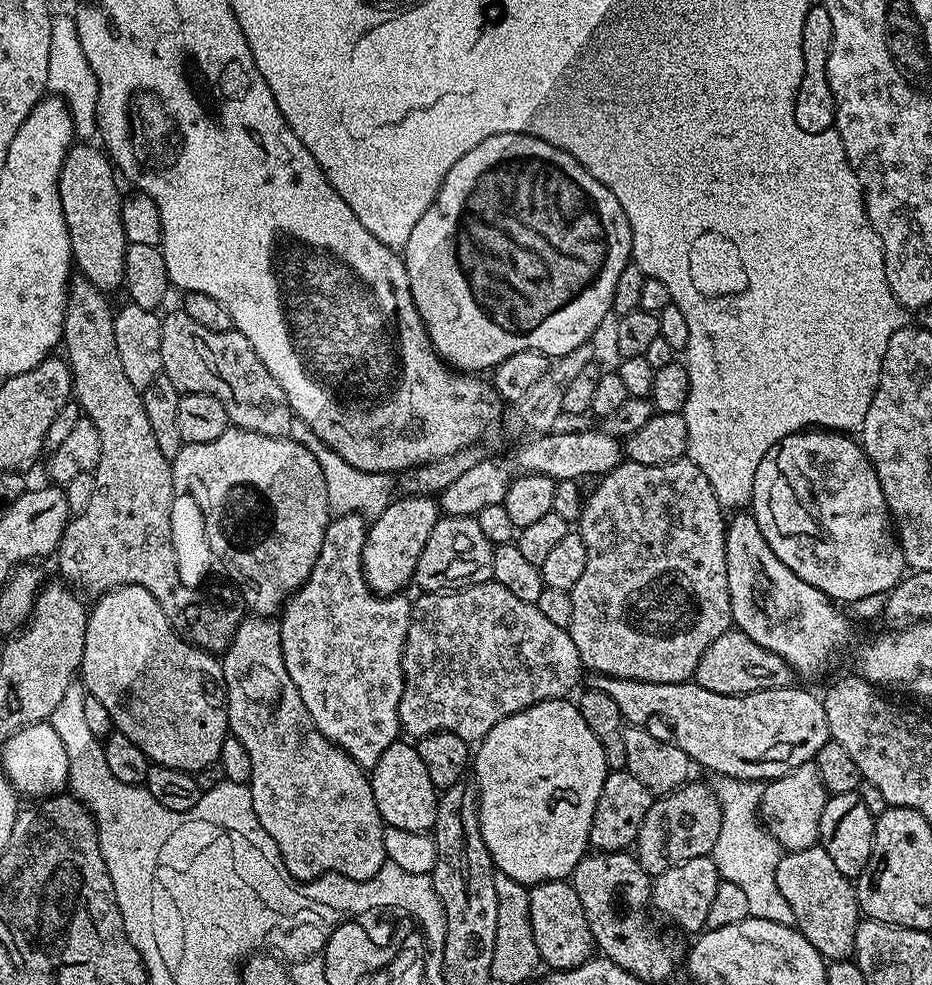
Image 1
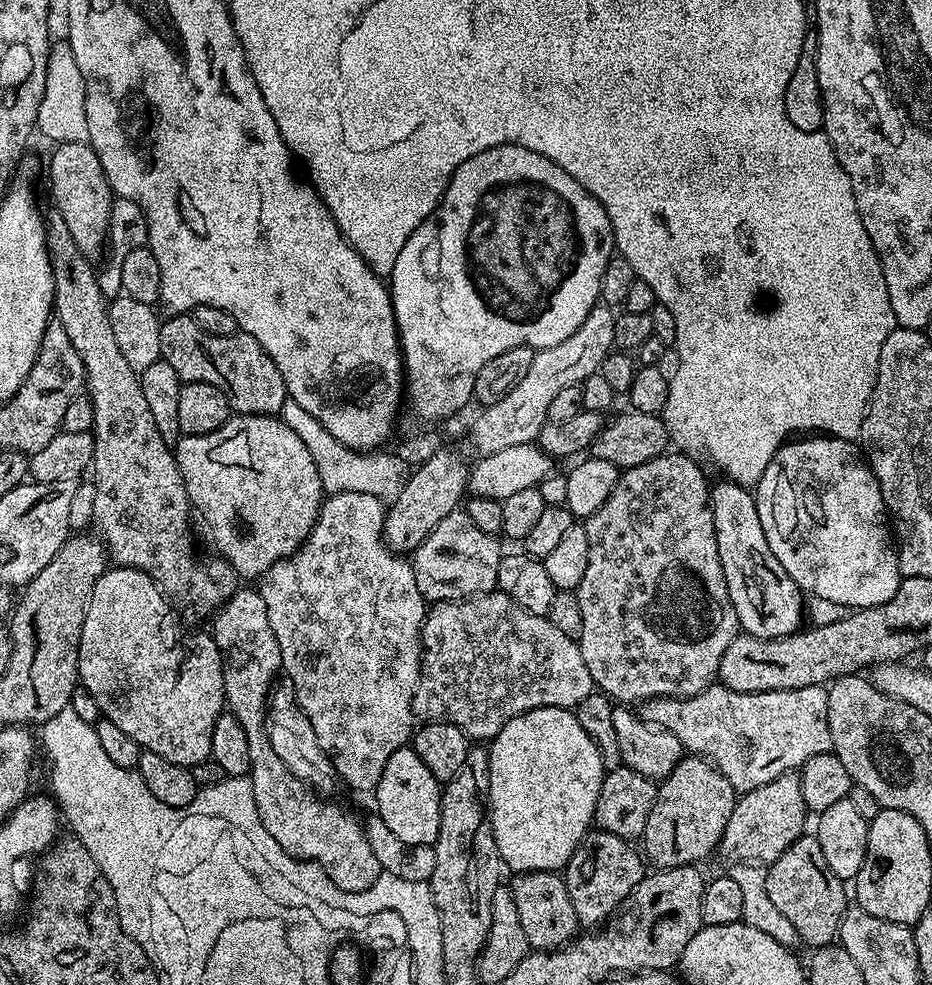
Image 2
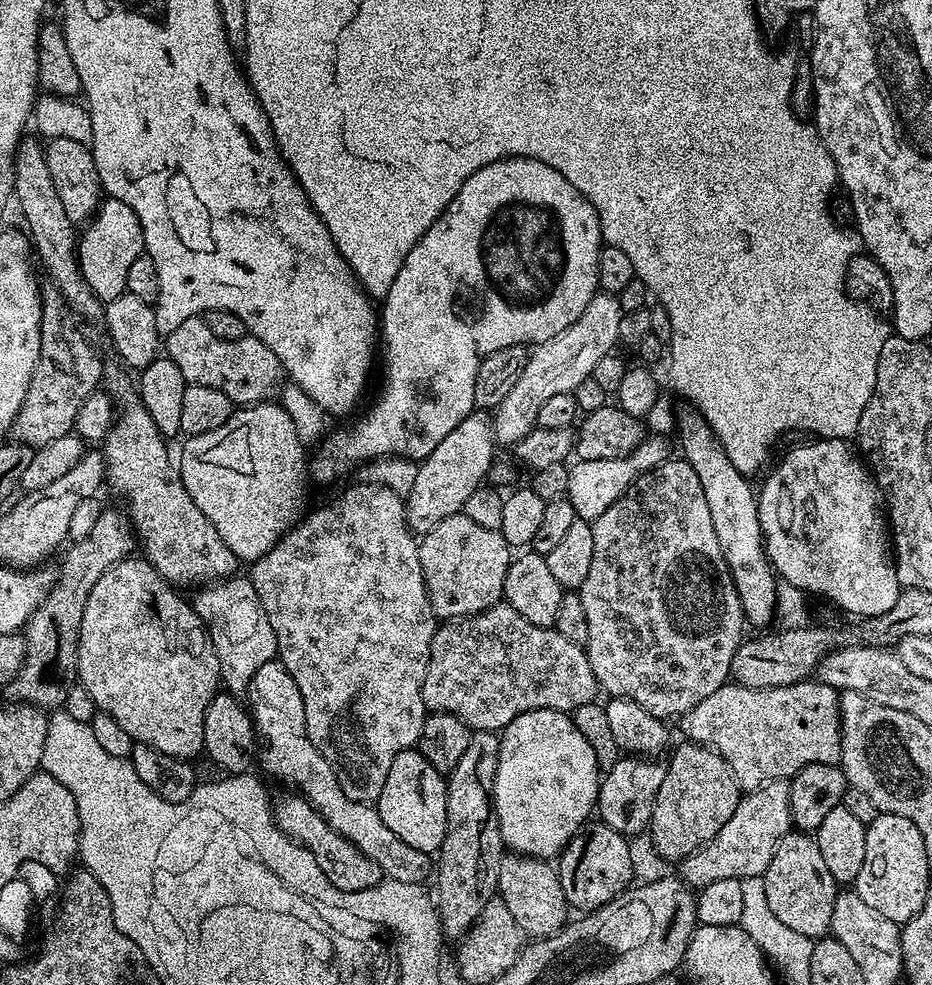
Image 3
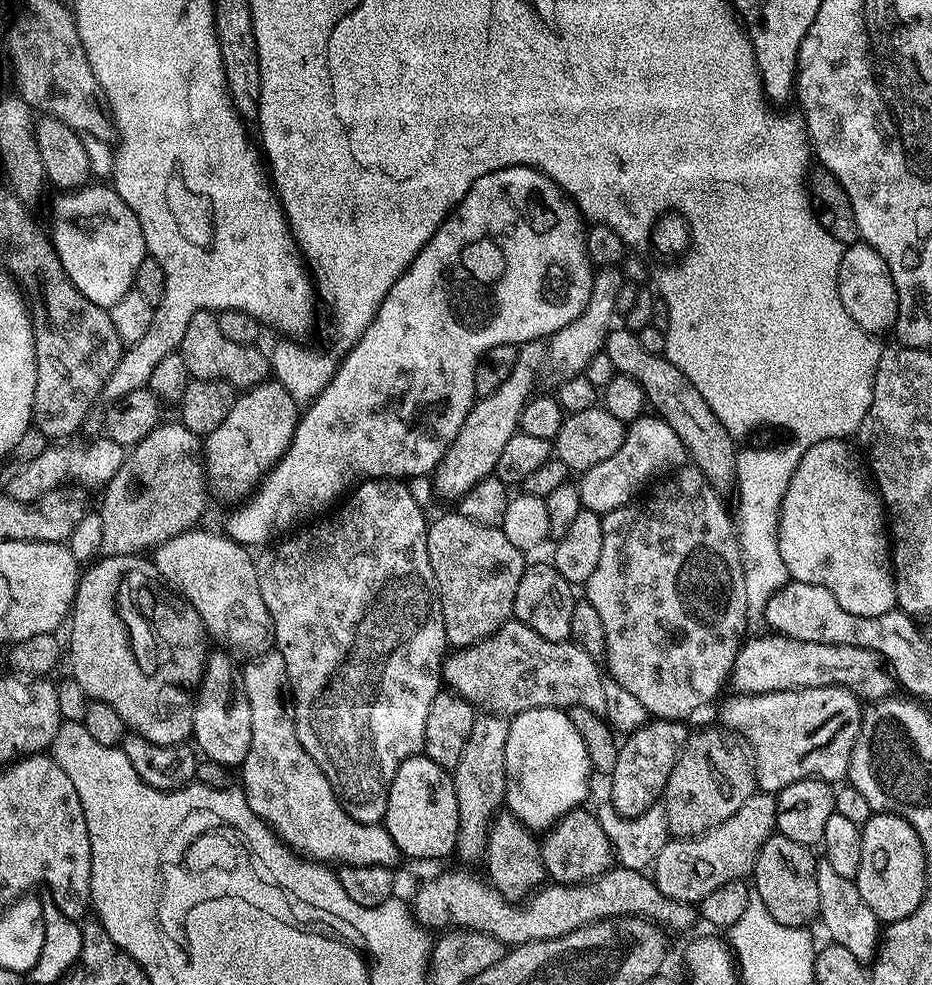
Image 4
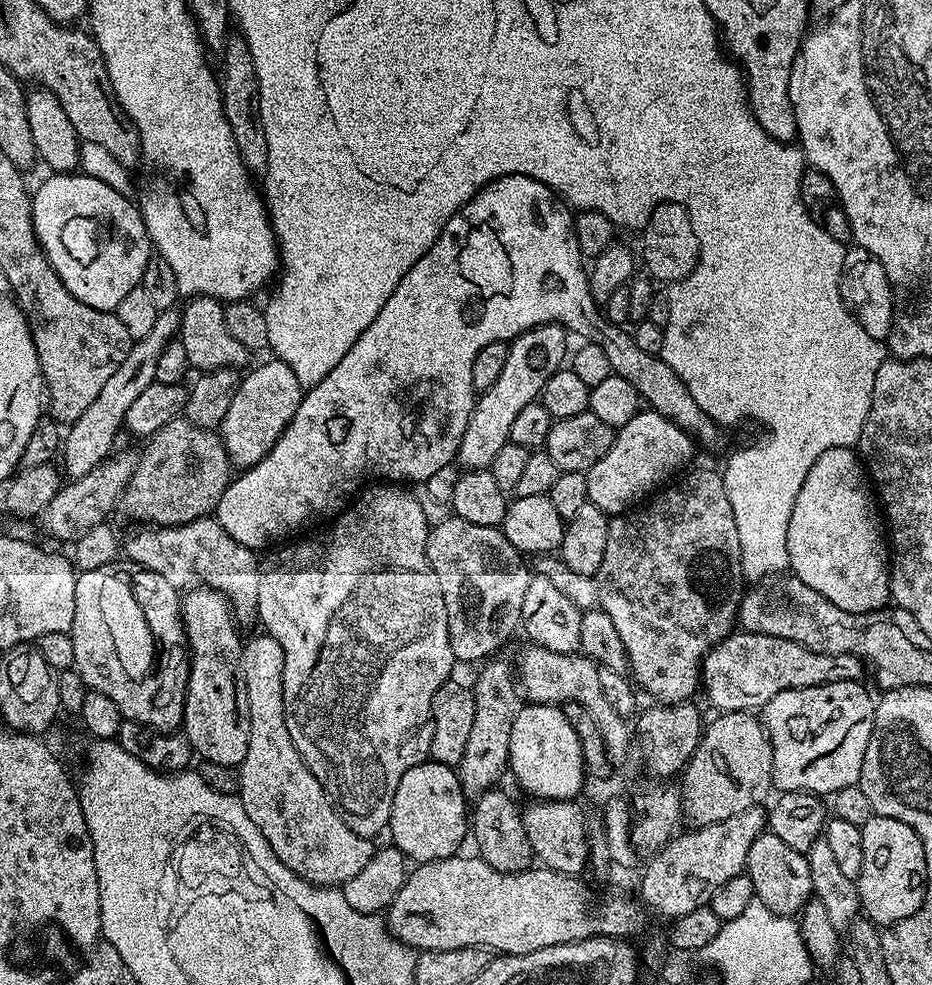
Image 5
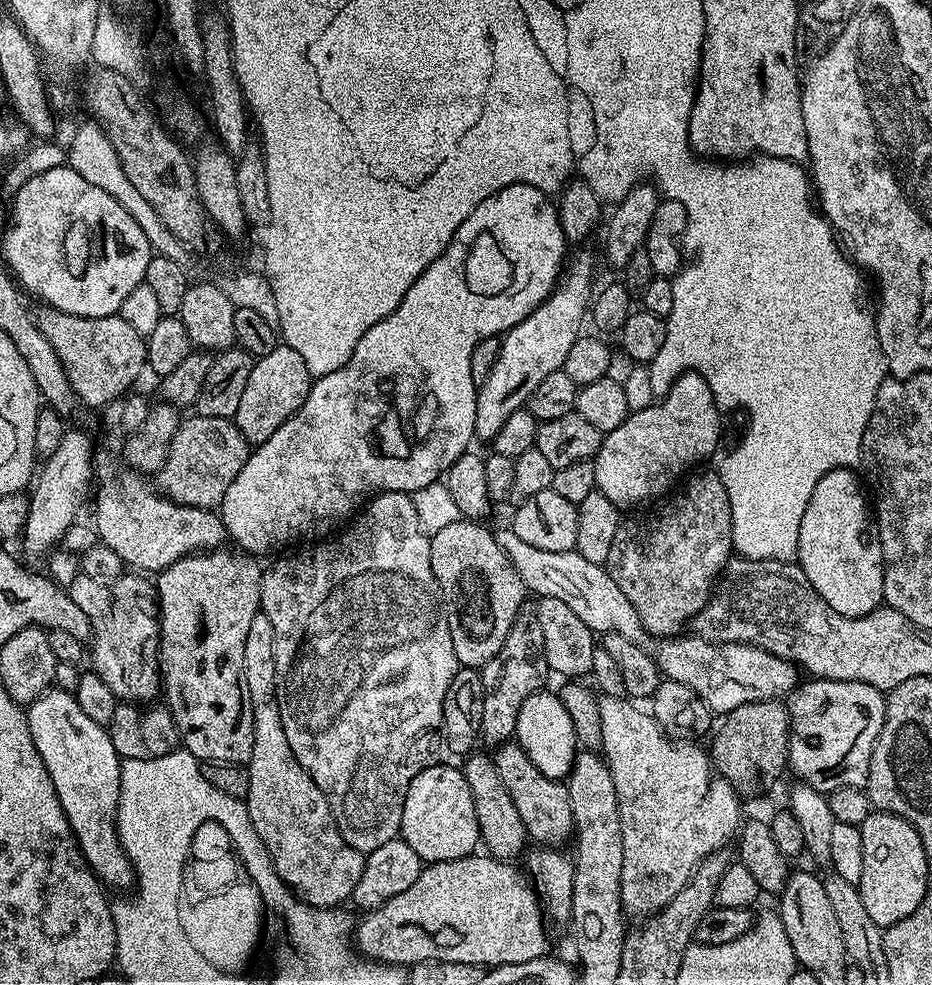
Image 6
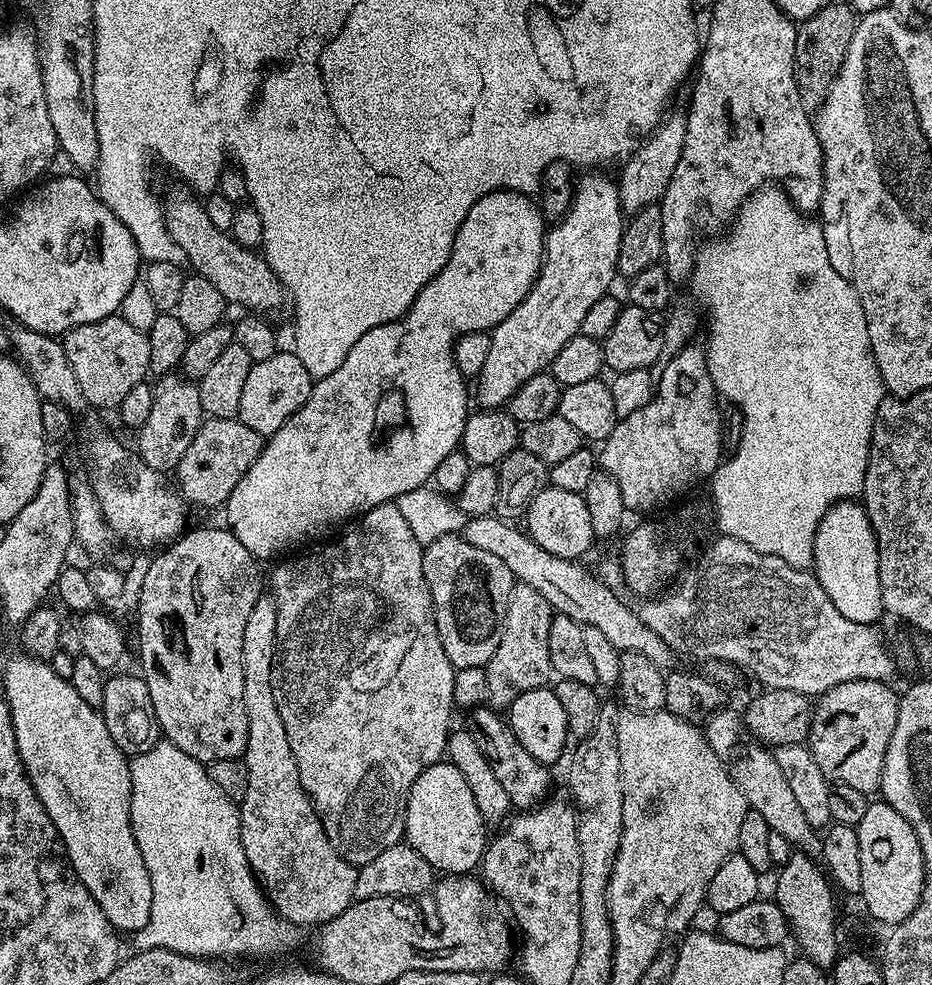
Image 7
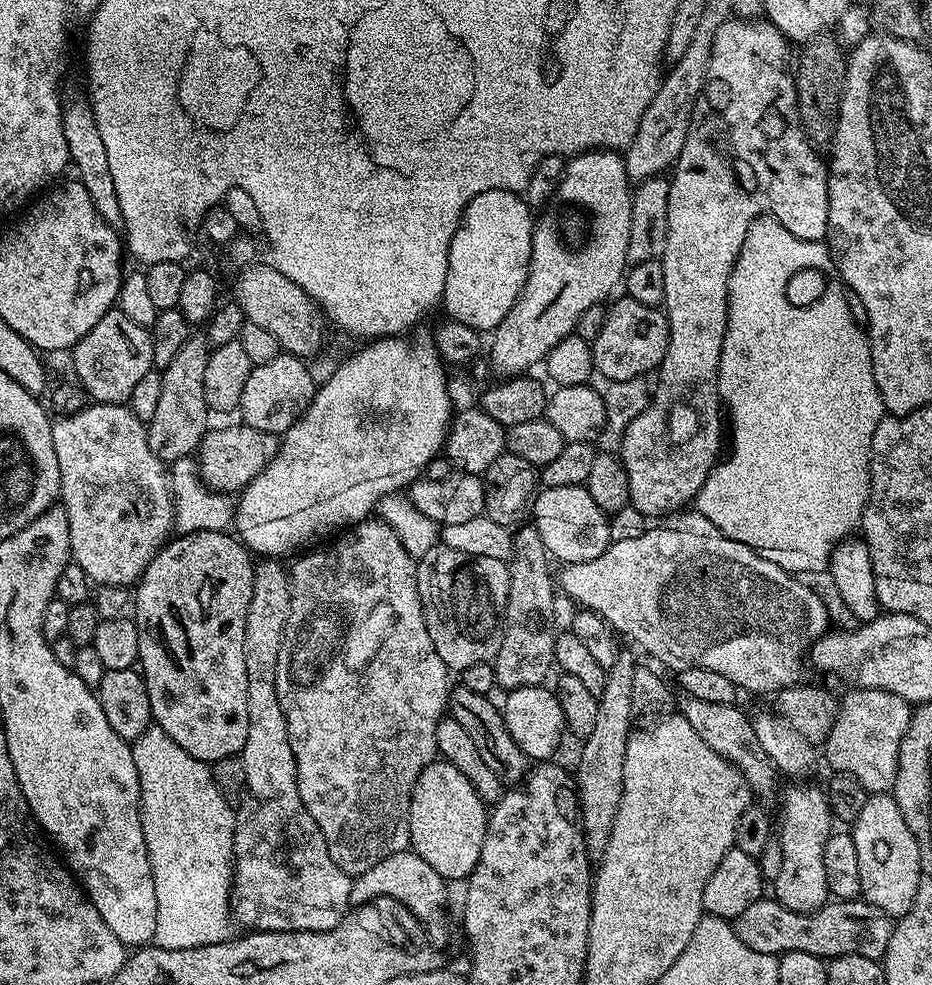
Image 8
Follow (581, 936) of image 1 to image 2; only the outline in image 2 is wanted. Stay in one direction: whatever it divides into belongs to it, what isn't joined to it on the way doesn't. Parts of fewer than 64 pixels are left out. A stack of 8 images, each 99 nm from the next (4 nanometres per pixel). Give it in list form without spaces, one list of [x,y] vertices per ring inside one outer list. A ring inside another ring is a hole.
[[[559,871],[521,872],[511,878],[514,906],[518,906],[518,918],[522,922],[522,930],[526,930],[529,945],[536,950],[555,950],[570,943],[581,922],[574,914],[574,902],[570,902],[563,875]]]

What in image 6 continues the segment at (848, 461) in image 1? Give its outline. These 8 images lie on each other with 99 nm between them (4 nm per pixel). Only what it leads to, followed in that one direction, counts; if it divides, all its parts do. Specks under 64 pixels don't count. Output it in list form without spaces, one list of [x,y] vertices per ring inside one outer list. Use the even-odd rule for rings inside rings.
[[[835,468],[814,486],[806,514],[802,514],[796,551],[796,560],[810,586],[814,586],[830,610],[838,610],[843,616],[865,616],[884,604],[884,555],[880,534],[876,531],[861,477],[854,473],[852,468]]]

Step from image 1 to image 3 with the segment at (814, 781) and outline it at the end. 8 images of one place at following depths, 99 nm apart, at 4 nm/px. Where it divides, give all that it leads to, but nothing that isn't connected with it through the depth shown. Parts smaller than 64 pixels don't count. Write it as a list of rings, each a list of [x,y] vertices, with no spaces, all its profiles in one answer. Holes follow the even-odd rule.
[[[772,780],[741,795],[734,814],[730,814],[730,822],[718,830],[712,841],[679,865],[679,879],[689,888],[699,890],[710,886],[710,882],[718,882],[718,878],[747,880],[749,876],[763,877],[778,842],[793,827],[788,785],[788,780]]]

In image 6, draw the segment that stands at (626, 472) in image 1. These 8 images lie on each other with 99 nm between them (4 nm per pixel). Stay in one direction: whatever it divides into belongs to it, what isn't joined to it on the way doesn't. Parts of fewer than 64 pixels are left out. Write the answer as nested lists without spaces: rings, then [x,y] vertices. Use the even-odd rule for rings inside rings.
[[[699,472],[692,474],[697,476],[689,475],[683,481],[684,489],[673,500],[665,499],[663,501],[665,504],[661,508],[656,508],[645,516],[632,516],[629,520],[628,517],[621,519],[618,534],[614,534],[614,542],[610,545],[607,570],[614,578],[614,582],[618,582],[618,590],[622,590],[626,598],[630,598],[630,606],[634,606],[649,637],[679,637],[685,631],[686,625],[704,609],[706,602],[712,597],[714,585],[721,579],[729,560],[734,556],[732,547],[734,505],[727,498],[726,487],[723,486],[719,475]]]

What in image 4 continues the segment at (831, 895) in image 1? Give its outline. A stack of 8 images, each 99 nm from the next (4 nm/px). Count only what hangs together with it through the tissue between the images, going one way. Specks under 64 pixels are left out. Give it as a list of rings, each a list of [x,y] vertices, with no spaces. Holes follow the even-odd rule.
[[[774,834],[769,840],[760,847],[760,853],[756,859],[756,867],[752,870],[751,879],[756,880],[754,891],[766,902],[766,910],[782,926],[791,928],[802,928],[811,925],[811,920],[817,919],[820,907],[818,906],[818,882],[816,881],[817,857],[812,857],[813,849],[807,844],[790,842],[790,838]]]

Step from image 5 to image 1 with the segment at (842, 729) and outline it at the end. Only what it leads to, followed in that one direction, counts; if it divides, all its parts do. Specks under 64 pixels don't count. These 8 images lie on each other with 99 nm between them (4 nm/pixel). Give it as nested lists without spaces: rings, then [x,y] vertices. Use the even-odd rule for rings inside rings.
[[[599,674],[593,675],[591,679],[591,687],[614,698],[614,703],[629,725],[648,726],[655,716],[661,716],[672,727],[671,739],[688,755],[689,761],[696,763],[697,760],[702,767],[716,772],[717,777],[729,776],[735,780],[757,782],[776,780],[798,766],[815,761],[818,750],[822,750],[822,746],[826,746],[830,739],[823,699],[797,686],[748,692],[744,696],[727,696],[714,694],[714,690],[706,690],[695,682],[663,684]]]

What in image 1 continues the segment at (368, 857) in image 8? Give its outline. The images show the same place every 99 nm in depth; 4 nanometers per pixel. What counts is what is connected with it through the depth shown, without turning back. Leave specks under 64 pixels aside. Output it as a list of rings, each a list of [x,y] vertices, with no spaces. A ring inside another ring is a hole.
[[[336,516],[329,519],[328,529],[324,535],[322,542],[322,550],[318,562],[314,562],[314,570],[310,570],[310,578],[306,578],[306,582],[298,591],[292,593],[288,597],[282,611],[278,616],[280,626],[280,641],[282,642],[282,654],[286,662],[286,670],[290,674],[290,678],[294,682],[294,686],[298,686],[298,694],[302,694],[302,702],[306,706],[308,716],[312,720],[312,727],[320,731],[323,736],[335,744],[346,754],[350,754],[350,758],[354,758],[354,762],[358,762],[361,768],[370,770],[378,762],[378,758],[382,758],[384,751],[397,743],[398,737],[401,735],[400,715],[398,714],[398,702],[402,702],[402,690],[404,689],[404,675],[402,674],[402,654],[406,646],[406,638],[408,631],[412,625],[412,605],[411,599],[407,600],[407,595],[397,594],[395,596],[378,596],[373,592],[372,587],[366,582],[364,571],[362,570],[362,548],[368,537],[368,528],[366,520],[363,516]]]

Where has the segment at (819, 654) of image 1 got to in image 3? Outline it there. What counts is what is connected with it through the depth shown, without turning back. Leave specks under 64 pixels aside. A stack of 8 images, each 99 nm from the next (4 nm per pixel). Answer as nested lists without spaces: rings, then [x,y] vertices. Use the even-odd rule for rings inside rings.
[[[689,410],[690,412],[680,412],[678,416],[678,423],[675,425],[675,435],[680,435],[680,448],[682,451],[683,459],[687,460],[690,466],[694,466],[694,474],[698,474],[698,482],[702,482],[702,494],[706,494],[706,502],[710,506],[710,518],[714,522],[714,534],[718,537],[718,546],[722,546],[722,558],[726,558],[726,562],[728,563],[728,569],[730,570],[730,574],[732,575],[732,581],[734,582],[734,586],[738,592],[738,598],[742,602],[742,610],[744,611],[745,621],[749,625],[752,624],[756,627],[756,630],[764,630],[764,628],[769,623],[770,625],[773,623],[775,614],[776,614],[776,590],[778,587],[778,576],[774,571],[771,560],[768,559],[768,554],[764,546],[764,534],[760,531],[760,506],[758,503],[757,493],[752,492],[752,488],[748,485],[750,482],[749,477],[740,473],[734,465],[731,464],[730,458],[727,457],[726,450],[723,449],[722,445],[719,442],[719,438],[715,436],[714,430],[709,426],[706,418],[698,412],[697,410]]]

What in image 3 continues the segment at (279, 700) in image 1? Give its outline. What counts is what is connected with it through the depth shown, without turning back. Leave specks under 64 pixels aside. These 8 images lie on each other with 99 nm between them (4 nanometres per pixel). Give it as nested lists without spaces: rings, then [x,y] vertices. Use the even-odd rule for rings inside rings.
[[[237,574],[209,583],[197,591],[200,593],[194,599],[196,613],[204,621],[218,654],[220,683],[237,698],[247,693],[254,674],[258,674],[258,666],[266,666],[266,662],[278,656],[274,626],[270,626],[270,618],[266,618],[251,579],[244,577],[243,580],[242,576]],[[291,795],[282,797],[280,801],[278,799],[275,801],[276,827],[283,830],[291,840],[296,841],[306,850],[310,850],[310,854],[314,854],[318,866],[322,866],[322,874],[326,874],[326,878],[330,878],[330,882],[334,882],[334,886],[338,886],[338,890],[346,890],[347,892],[366,890],[382,879],[379,866],[370,858],[366,858],[366,854],[362,854],[362,850],[358,850],[358,846],[354,846],[346,837],[333,830],[312,809],[311,804],[303,796]]]

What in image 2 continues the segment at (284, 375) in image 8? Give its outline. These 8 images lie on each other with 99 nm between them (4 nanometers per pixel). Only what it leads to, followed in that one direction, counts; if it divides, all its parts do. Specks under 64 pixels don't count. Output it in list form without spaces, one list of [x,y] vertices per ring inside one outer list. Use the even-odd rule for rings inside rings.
[[[233,415],[218,430],[205,436],[181,435],[174,446],[174,455],[189,502],[198,516],[212,527],[212,540],[220,551],[217,553],[228,560],[242,578],[263,577],[279,560],[295,556],[316,527],[320,505],[326,499],[318,478],[318,466],[314,466],[314,458],[310,458],[310,450],[306,450],[302,438],[298,438],[279,415]]]

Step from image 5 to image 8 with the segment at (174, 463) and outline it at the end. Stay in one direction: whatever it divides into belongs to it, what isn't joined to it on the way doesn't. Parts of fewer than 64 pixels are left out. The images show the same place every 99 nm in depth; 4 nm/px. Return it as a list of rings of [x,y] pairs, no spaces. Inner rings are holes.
[[[235,422],[225,428],[213,427],[202,437],[198,449],[198,475],[207,488],[221,494],[239,493],[276,457],[281,437],[275,432],[254,430],[249,424]]]

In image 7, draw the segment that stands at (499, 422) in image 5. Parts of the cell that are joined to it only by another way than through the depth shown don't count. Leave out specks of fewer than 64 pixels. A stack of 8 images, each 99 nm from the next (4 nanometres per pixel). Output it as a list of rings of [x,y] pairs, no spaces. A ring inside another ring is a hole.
[[[608,176],[579,177],[572,193],[572,205],[563,218],[555,221],[547,229],[544,238],[544,260],[540,264],[540,273],[532,283],[532,289],[526,298],[508,317],[491,329],[490,354],[486,357],[486,366],[482,366],[474,396],[480,399],[479,407],[484,410],[500,410],[507,405],[510,397],[516,393],[518,386],[526,382],[526,378],[534,378],[534,374],[545,371],[552,360],[570,342],[570,338],[578,335],[582,326],[582,318],[586,318],[590,306],[598,302],[598,298],[609,295],[612,279],[617,279],[616,263],[618,250],[622,242],[622,234],[626,223],[626,213],[620,206],[620,190],[615,179]]]

